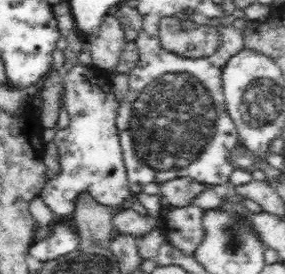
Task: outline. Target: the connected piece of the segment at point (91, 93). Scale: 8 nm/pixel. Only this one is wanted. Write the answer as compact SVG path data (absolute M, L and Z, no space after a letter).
M75 64L65 76L63 76L63 104L67 114L71 116L71 122L67 128L59 130L55 134L54 142L59 149L59 164L61 172L54 178L49 177L44 189L40 193L45 205L53 211L55 219L65 221L71 220L76 204L81 195L88 195L94 203L102 207L115 207L125 204L125 200L131 196L128 173L124 164L123 149L118 136L116 116L121 102L117 100L112 89L112 77L107 75L107 70L89 68Z

